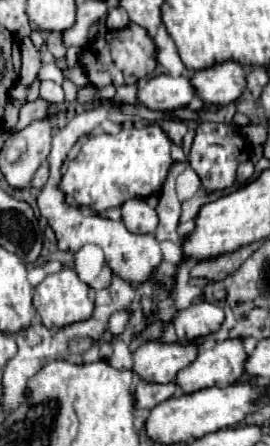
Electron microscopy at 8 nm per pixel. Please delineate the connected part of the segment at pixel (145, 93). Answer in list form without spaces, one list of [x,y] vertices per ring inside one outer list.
[[[158,75],[152,77],[140,91],[138,99],[148,109],[154,111],[176,111],[182,107],[188,107],[188,103],[196,97],[196,89],[190,81],[190,77],[180,75]]]

